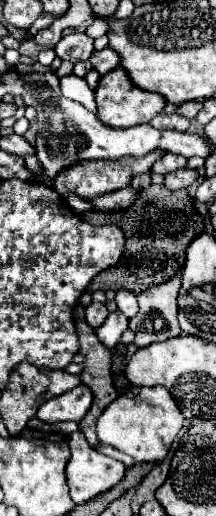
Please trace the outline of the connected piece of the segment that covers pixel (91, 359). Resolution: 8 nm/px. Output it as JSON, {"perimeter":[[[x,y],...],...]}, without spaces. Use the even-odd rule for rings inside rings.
{"perimeter":[[[78,304],[74,308],[74,322],[76,322],[76,332],[78,332],[78,338],[80,338],[80,354],[86,358],[84,360],[84,370],[80,374],[80,380],[82,384],[86,384],[92,394],[94,394],[94,402],[88,410],[88,414],[80,420],[80,430],[84,432],[86,440],[90,442],[90,446],[96,446],[98,444],[98,438],[96,438],[96,418],[100,416],[100,410],[104,410],[104,406],[108,406],[108,402],[112,402],[118,394],[114,390],[114,384],[112,384],[112,376],[110,376],[110,350],[106,346],[100,344],[100,340],[96,338],[94,334],[94,328],[88,326],[88,322],[84,322],[84,308]]]}

